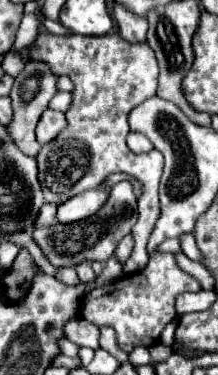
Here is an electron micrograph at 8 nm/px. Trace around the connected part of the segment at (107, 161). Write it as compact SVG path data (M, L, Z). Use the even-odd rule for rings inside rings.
M116 31L108 37L86 37L86 35L52 35L38 33L36 39L26 47L28 59L50 65L54 75L68 75L74 83L72 103L66 111L66 129L38 153L38 181L42 185L44 199L48 203L62 205L86 189L98 187L108 175L124 171L134 175L144 185L144 195L138 199L140 219L132 229L134 249L124 263L124 275L132 275L146 267L150 255L146 251L148 237L160 217L158 205L158 181L162 175L162 153L136 155L126 145L128 135L128 113L144 99L156 95L158 87L158 63L154 51L144 41L142 45L130 45Z

